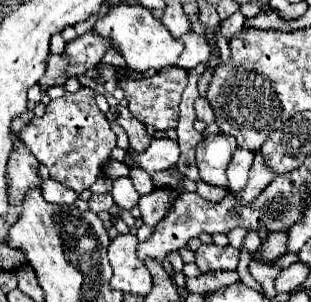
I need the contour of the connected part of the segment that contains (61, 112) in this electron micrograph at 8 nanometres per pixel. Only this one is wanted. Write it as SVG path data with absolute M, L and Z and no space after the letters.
M81 88L75 94L65 92L61 98L51 100L43 116L35 116L21 128L19 138L29 146L37 162L47 166L51 180L73 188L77 194L95 184L117 142L107 118L95 104L91 88Z

